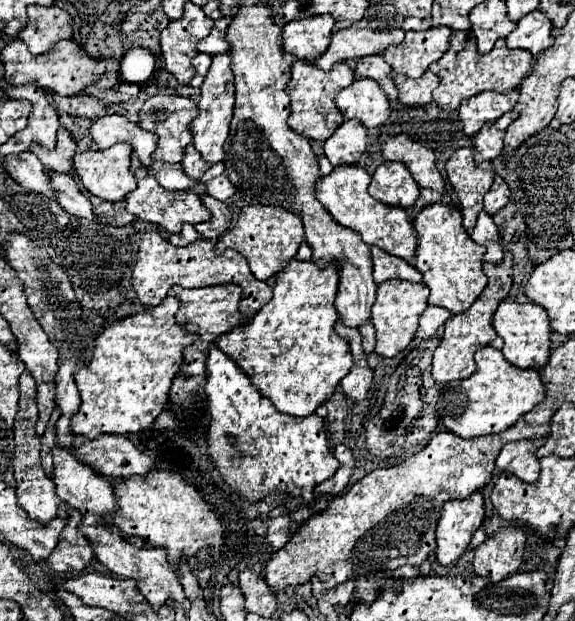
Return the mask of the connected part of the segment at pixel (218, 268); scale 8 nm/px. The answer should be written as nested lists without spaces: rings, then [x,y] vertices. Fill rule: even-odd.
[[[146,232],[140,240],[138,262],[132,270],[132,288],[136,290],[142,304],[158,306],[174,284],[182,288],[236,284],[244,290],[244,314],[256,314],[272,298],[272,288],[266,282],[254,278],[254,274],[248,268],[248,260],[240,252],[226,250],[218,256],[212,252],[210,240],[198,238],[188,246],[172,246],[158,232]]]

